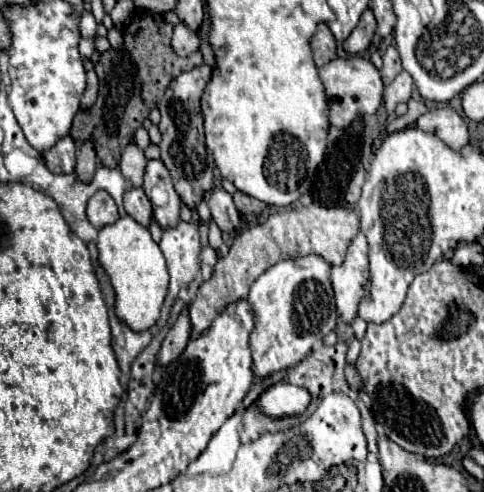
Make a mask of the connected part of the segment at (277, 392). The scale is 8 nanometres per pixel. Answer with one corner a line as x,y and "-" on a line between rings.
281,381
263,391
255,405
263,415
271,419
297,417
303,415
311,405
311,393
305,387
295,387
293,383

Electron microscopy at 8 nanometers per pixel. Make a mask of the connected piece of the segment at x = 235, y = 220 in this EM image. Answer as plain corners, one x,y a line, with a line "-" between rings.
213,189
213,193
209,195
209,209
213,215
213,221
217,223
217,227
223,233
235,233
235,229
239,229
241,219
239,219
239,211
233,205
233,197
225,191
225,189

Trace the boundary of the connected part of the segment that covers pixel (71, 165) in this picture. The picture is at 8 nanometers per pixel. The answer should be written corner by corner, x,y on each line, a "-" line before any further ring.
67,135
65,139
59,139
51,149
43,153
43,159
51,173
73,173
75,169
75,157
77,157
77,145

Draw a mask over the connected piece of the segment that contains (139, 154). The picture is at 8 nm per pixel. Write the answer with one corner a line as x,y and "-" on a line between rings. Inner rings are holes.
135,143
127,145
123,155
121,155
119,169
121,169
121,175
129,181
131,187
141,187
143,185
145,165
147,165
147,159
145,159
143,151

